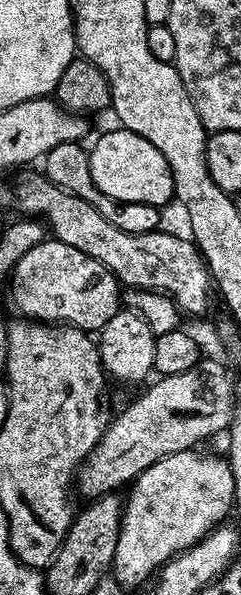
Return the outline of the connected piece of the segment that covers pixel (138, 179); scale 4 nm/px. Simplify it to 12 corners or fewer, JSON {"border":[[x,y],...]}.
{"border":[[126,128],[89,149],[108,198],[165,206],[174,179],[164,154]]}

